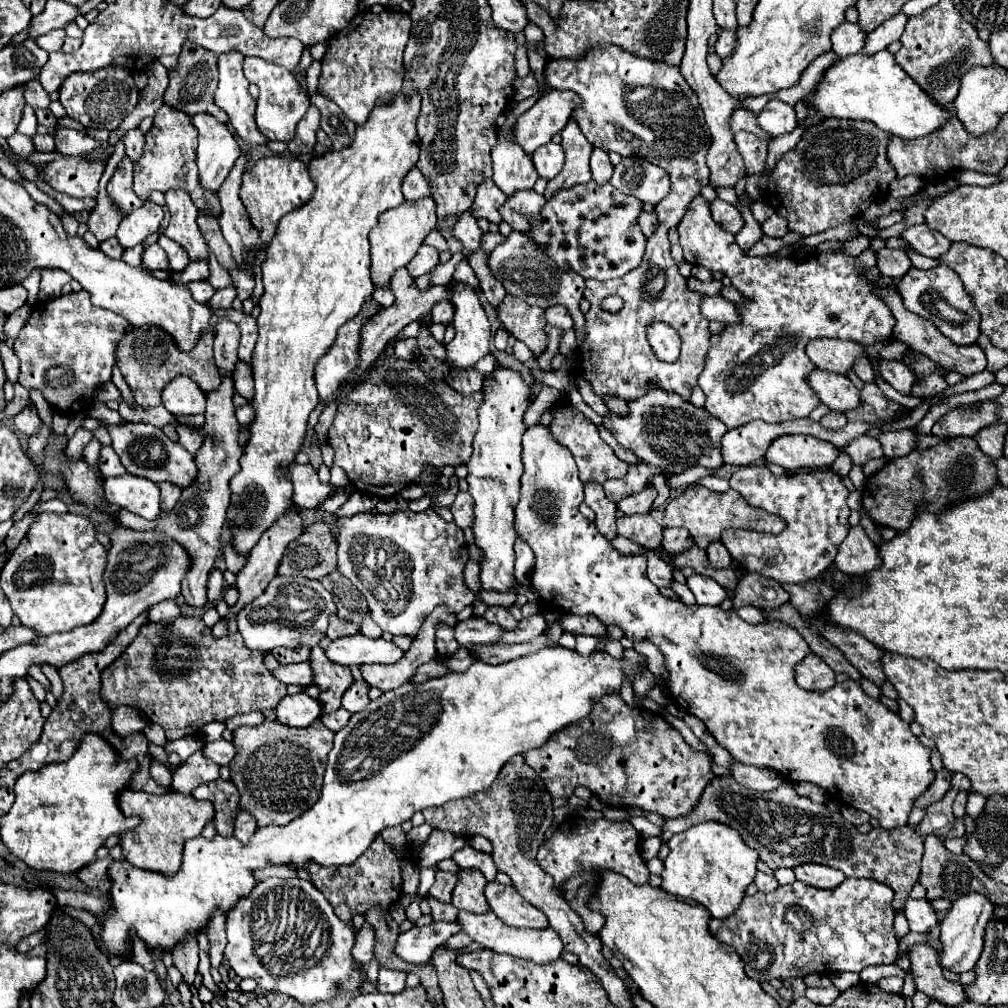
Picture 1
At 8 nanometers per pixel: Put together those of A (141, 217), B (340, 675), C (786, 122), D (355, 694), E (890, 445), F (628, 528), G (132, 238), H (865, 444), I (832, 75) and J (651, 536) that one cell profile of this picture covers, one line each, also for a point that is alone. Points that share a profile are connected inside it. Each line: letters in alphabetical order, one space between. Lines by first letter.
A G
B
C
D
E
F J
H
I

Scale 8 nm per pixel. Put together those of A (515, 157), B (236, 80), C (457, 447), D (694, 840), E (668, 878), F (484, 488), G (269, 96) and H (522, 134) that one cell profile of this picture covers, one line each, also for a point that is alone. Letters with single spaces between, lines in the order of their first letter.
A
B
C
D E
F
G
H

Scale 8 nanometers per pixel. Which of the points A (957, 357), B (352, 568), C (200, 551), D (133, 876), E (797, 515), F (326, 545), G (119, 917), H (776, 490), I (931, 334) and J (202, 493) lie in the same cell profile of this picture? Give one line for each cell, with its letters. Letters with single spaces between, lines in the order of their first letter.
A I
B
C J
D G
E H
F

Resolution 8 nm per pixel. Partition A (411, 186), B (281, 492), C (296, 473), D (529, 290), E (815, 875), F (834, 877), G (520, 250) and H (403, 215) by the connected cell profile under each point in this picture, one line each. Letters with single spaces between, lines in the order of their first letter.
A
B
C
D G
E F
H

